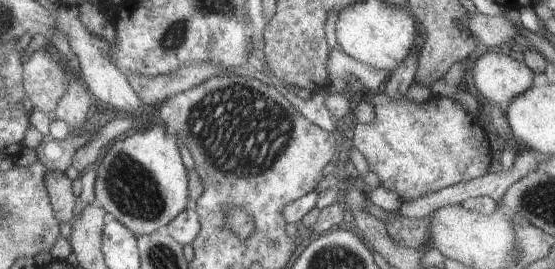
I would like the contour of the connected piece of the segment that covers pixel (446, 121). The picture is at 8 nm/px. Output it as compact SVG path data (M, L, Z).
M380 93L369 101L373 105L375 119L355 126L352 134L354 146L367 158L370 170L380 178L384 188L399 193L402 202L413 201L424 194L455 183L466 183L488 173L493 158L490 140L480 120L465 112L455 99L432 96L427 102L416 103L407 98L392 101Z

